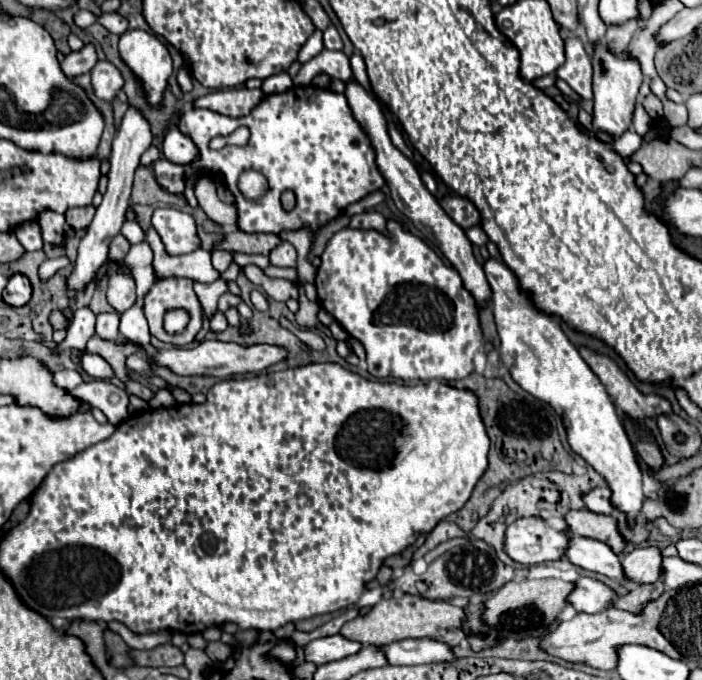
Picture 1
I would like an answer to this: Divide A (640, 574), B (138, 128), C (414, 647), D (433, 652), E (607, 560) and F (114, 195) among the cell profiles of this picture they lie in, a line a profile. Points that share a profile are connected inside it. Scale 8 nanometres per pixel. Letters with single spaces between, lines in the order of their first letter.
A
B F
C D
E

